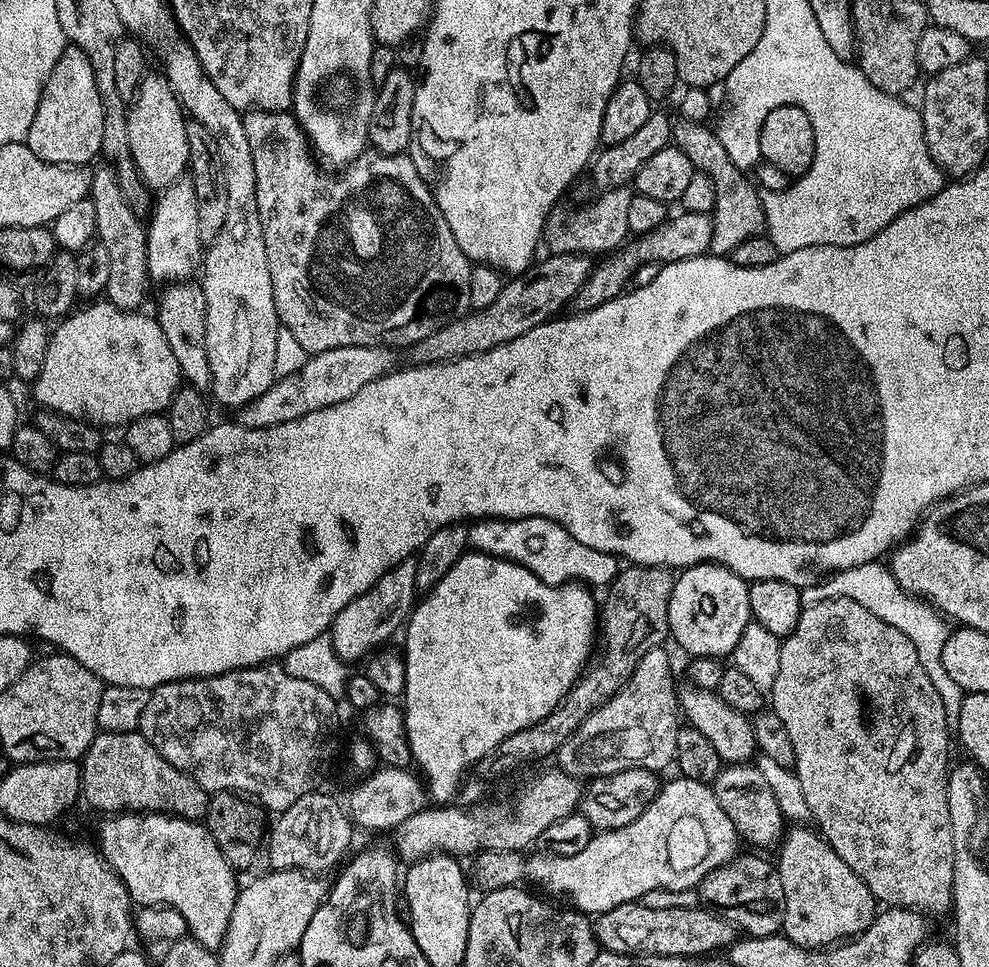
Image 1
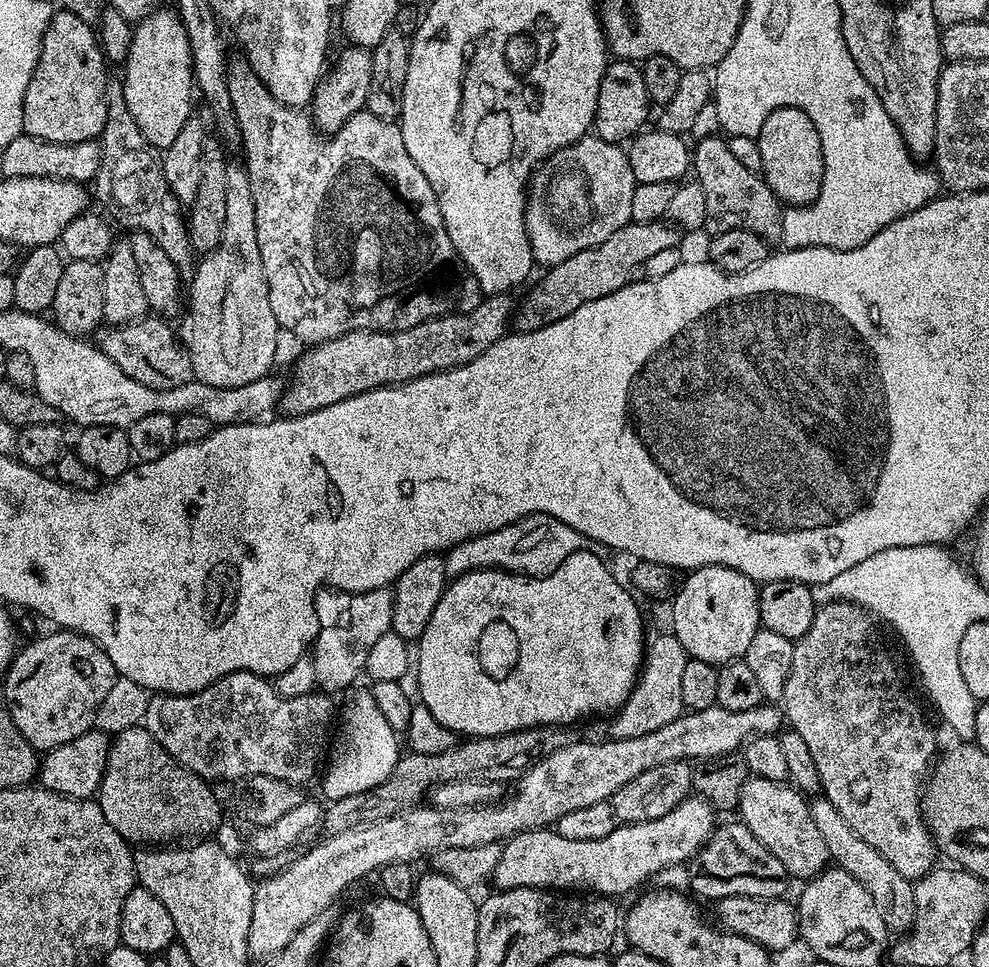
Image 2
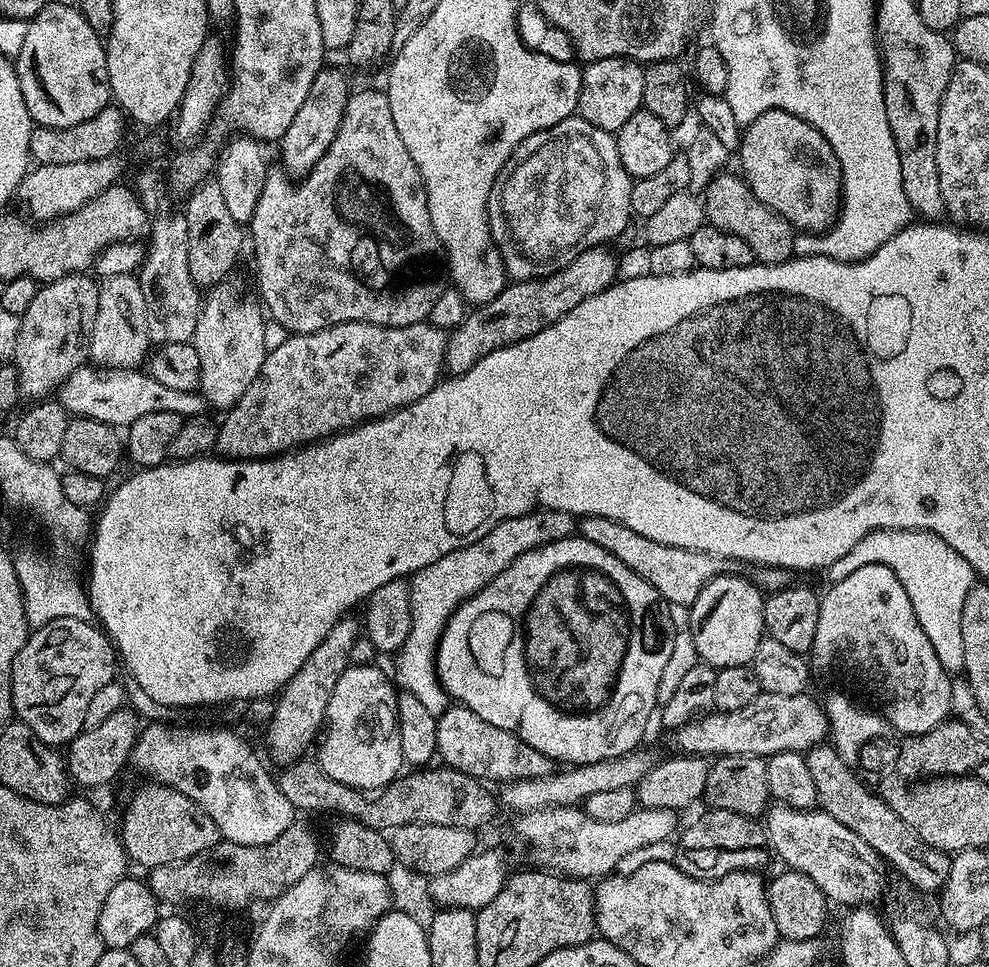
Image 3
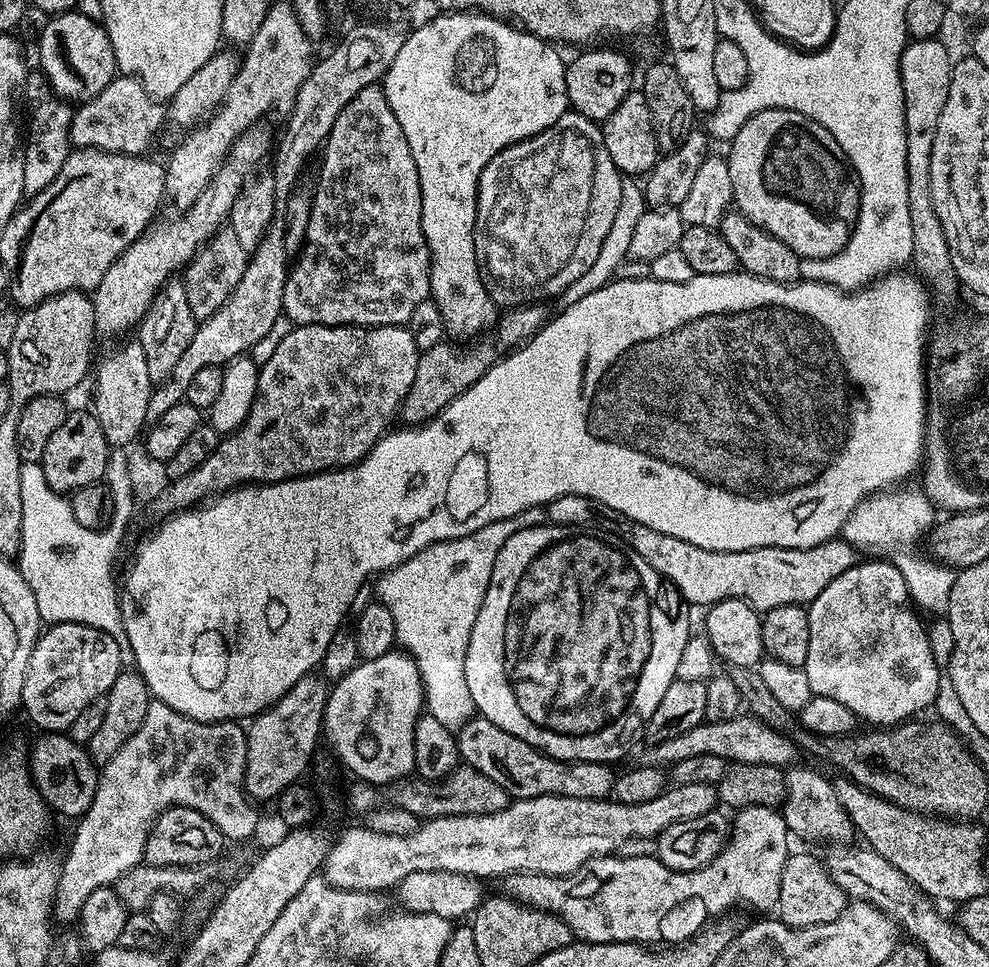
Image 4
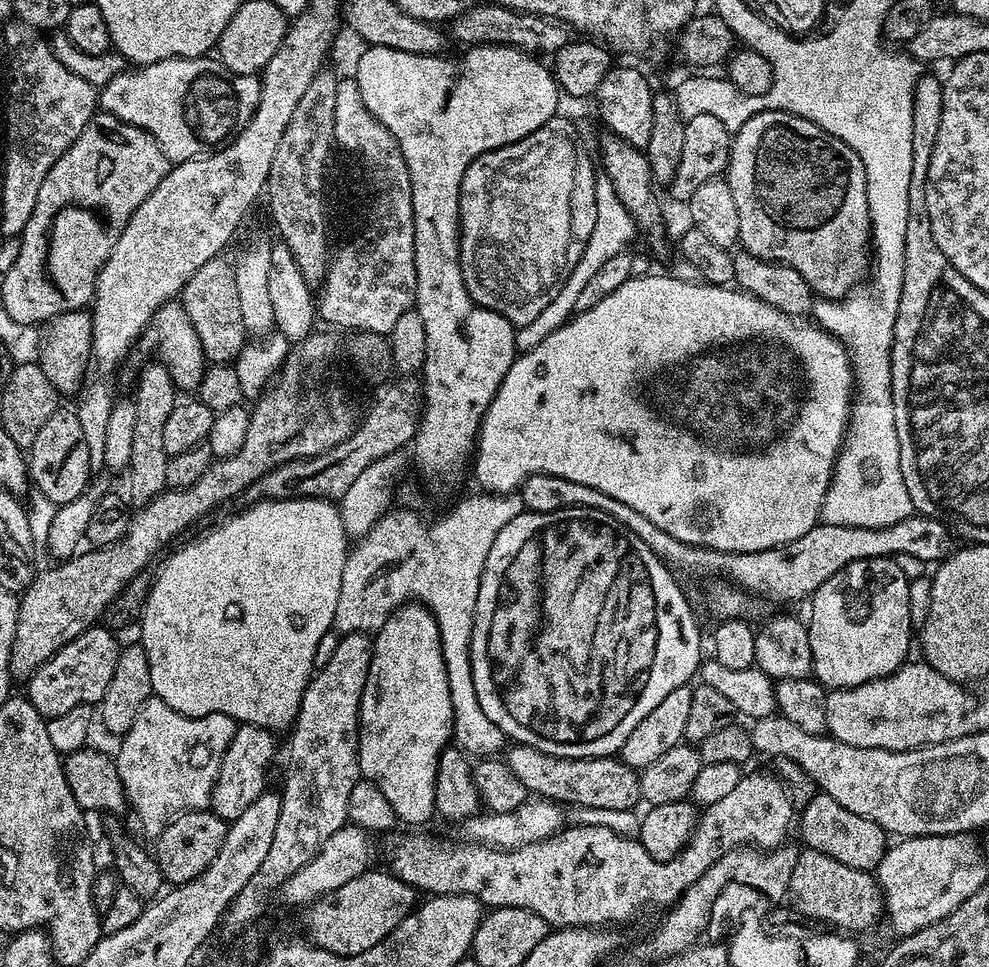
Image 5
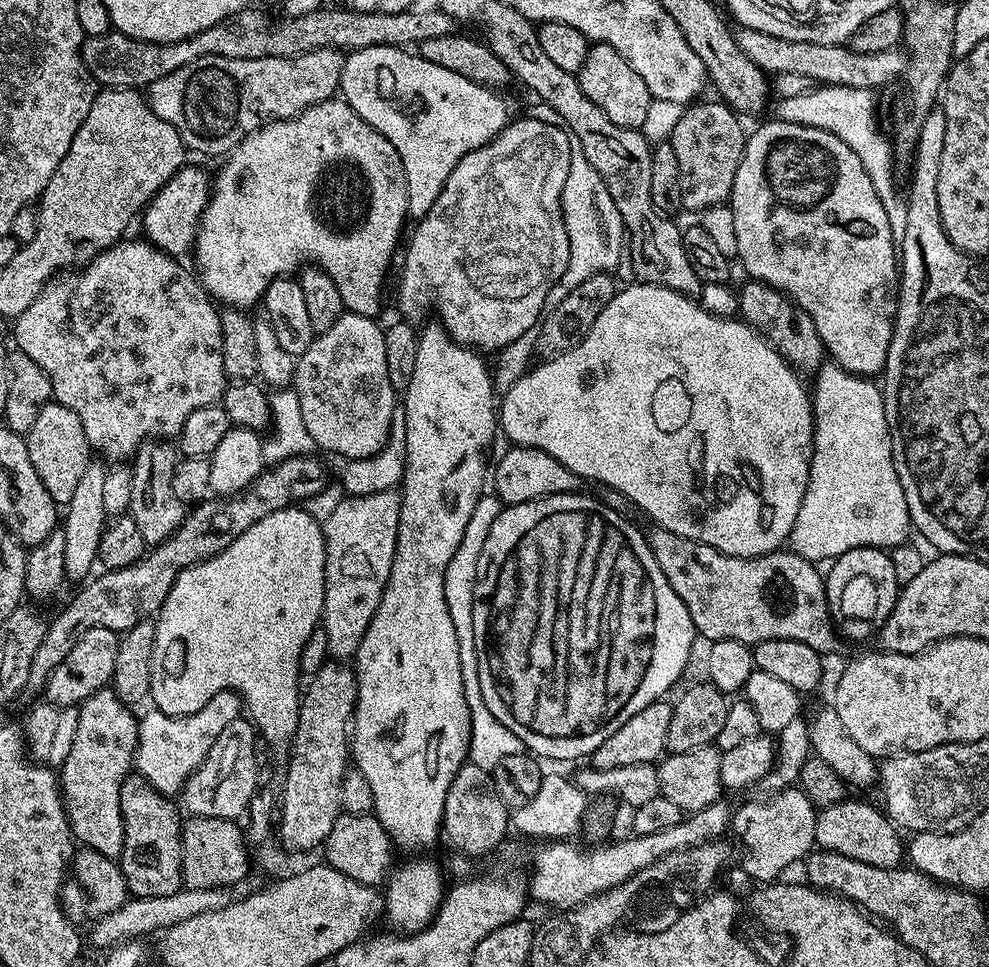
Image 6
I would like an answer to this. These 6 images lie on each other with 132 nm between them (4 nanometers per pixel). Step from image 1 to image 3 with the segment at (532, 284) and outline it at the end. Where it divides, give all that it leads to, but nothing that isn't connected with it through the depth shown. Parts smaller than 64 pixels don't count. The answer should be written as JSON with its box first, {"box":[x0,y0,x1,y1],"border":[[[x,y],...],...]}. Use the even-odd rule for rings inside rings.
{"box":[215,320,447,460],"border":[[[351,320],[317,332],[290,334],[278,350],[265,355],[262,370],[246,386],[246,394],[223,413],[224,421],[221,419],[216,429],[215,451],[229,460],[266,460],[406,408],[436,387],[447,345],[445,329],[429,322],[387,328]]]}

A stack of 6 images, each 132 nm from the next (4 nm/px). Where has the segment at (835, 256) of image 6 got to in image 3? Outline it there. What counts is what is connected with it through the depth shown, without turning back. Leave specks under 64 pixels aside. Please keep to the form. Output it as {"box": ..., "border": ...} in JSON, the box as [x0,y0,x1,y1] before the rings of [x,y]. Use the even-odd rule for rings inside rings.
{"box":[739,108,844,234],"border":[[[771,108],[743,129],[739,156],[739,171],[758,202],[782,214],[793,228],[804,234],[819,234],[836,223],[844,186],[842,170],[830,142],[814,126],[786,110]]]}

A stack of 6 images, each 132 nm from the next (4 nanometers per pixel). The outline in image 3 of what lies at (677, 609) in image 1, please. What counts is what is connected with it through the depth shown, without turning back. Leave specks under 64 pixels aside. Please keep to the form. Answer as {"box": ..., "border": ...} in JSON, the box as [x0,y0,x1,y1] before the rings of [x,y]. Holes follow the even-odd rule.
{"box":[687,574,765,670],"border":[[[725,574],[716,576],[694,598],[687,609],[687,631],[694,638],[697,657],[703,663],[717,670],[730,666],[751,665],[754,654],[761,640],[765,639],[764,631],[764,597],[755,583],[744,576]]]}

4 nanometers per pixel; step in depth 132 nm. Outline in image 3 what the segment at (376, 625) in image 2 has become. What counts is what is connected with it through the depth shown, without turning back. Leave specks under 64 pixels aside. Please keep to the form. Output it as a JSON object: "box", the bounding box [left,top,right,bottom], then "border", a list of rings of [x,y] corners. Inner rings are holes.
{"box":[266,618,362,766],"border":[[[352,618],[340,620],[314,646],[310,658],[298,666],[298,674],[279,693],[276,700],[276,709],[272,717],[268,719],[266,731],[268,731],[268,756],[267,759],[273,765],[283,766],[293,764],[295,760],[301,759],[308,748],[308,743],[323,729],[326,706],[330,706],[330,694],[334,694],[334,686],[338,686],[338,678],[350,666],[352,659],[352,647],[356,640],[361,639],[362,628]]]}

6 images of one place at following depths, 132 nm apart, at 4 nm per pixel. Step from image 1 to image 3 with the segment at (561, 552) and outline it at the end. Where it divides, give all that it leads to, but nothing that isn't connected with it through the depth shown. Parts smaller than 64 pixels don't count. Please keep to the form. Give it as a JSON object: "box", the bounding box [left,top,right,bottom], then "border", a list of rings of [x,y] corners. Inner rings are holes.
{"box":[394,508,577,716],"border":[[[541,508],[518,518],[503,520],[482,538],[478,538],[478,542],[462,546],[458,550],[450,550],[450,554],[442,554],[438,562],[430,562],[430,566],[412,573],[408,584],[412,615],[410,634],[406,634],[406,642],[394,656],[395,683],[403,691],[415,694],[426,705],[426,710],[430,710],[430,714],[441,716],[450,706],[450,697],[436,676],[436,648],[456,607],[482,591],[495,576],[502,574],[502,570],[506,570],[506,566],[510,566],[522,554],[571,536],[577,528],[577,521],[569,512]]]}

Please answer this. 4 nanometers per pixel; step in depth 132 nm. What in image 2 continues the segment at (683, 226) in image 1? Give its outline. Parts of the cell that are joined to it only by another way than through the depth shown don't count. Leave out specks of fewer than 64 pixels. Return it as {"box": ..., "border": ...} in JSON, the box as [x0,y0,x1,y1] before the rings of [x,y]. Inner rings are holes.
{"box":[514,222,677,331],"border":[[[629,222],[622,226],[622,230],[614,230],[614,234],[606,238],[606,242],[590,250],[582,250],[582,254],[574,254],[574,258],[566,258],[566,262],[551,265],[545,271],[548,273],[525,294],[524,301],[521,304],[519,301],[514,312],[515,331],[542,330],[542,326],[550,326],[566,318],[566,314],[574,314],[578,306],[586,306],[586,302],[594,302],[598,298],[606,298],[606,294],[614,294],[614,290],[629,283],[637,275],[636,270],[638,272],[654,254],[677,247],[676,235],[677,229],[668,222]]]}

